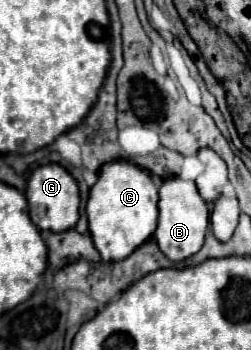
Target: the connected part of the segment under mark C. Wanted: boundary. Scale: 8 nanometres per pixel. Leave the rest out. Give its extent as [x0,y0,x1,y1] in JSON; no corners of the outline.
[86,160,158,260]

